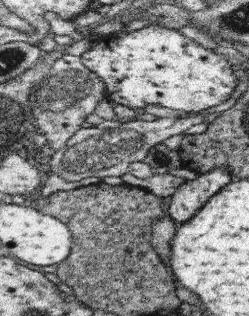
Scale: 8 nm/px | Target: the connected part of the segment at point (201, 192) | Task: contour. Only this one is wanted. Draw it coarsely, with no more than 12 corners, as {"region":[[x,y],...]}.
{"region":[[230,168],[184,182],[171,196],[167,216],[178,227],[230,183]]}

